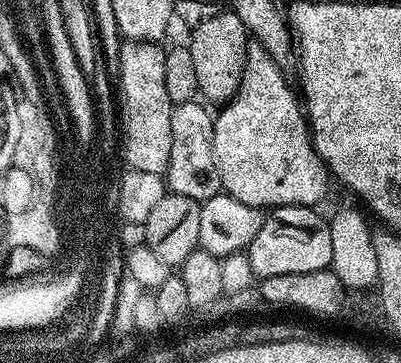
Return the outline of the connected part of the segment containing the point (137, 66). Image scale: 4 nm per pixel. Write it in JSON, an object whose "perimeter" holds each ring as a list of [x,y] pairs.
{"perimeter":[[[124,48],[120,52],[120,102],[124,105],[124,158],[127,169],[167,175],[170,160],[170,116],[174,103],[166,93],[165,51],[160,48]]]}

